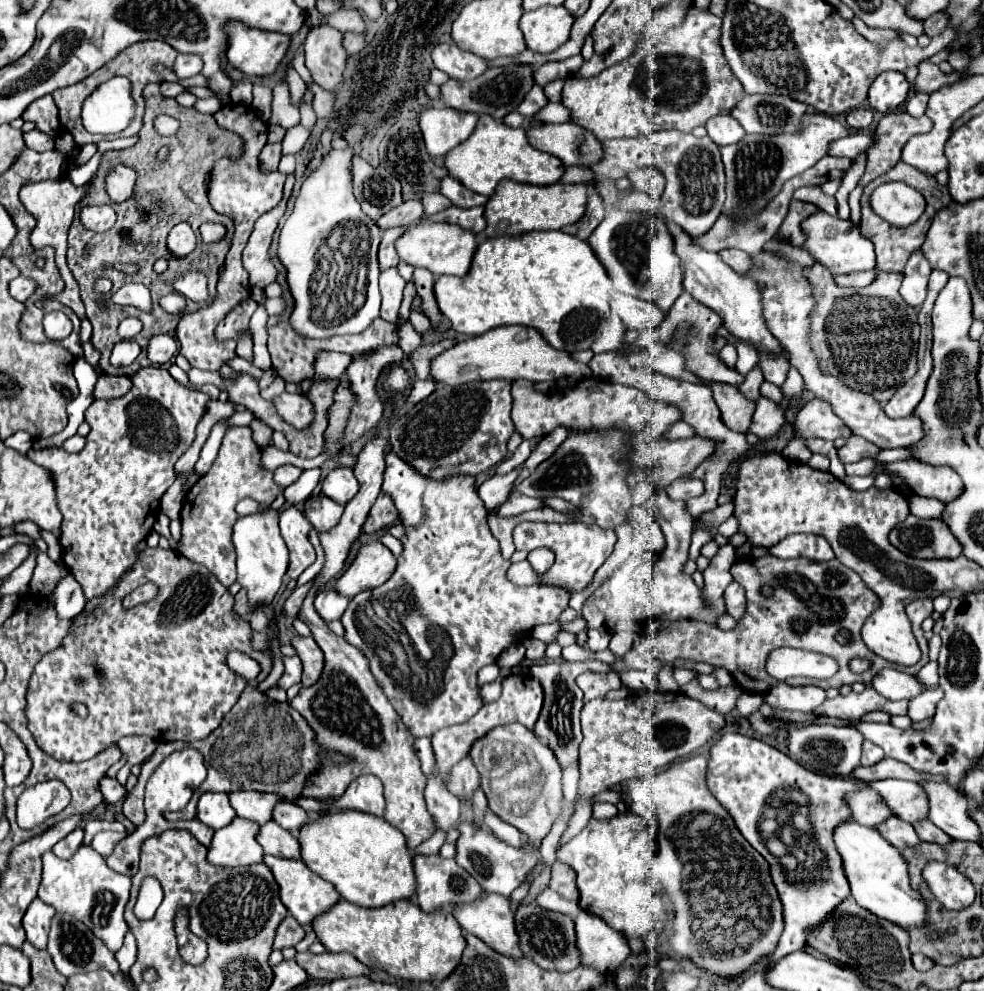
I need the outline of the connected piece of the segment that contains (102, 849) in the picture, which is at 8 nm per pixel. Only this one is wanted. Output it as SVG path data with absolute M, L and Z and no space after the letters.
M102 831L102 833L98 833L98 835L94 837L92 849L96 849L102 857L106 857L106 855L112 853L112 849L114 849L126 835L128 835L128 831L122 831L122 833L118 833L118 831Z

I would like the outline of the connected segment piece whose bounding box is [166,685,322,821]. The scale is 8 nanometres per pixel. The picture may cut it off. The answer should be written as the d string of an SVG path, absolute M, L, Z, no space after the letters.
M248 685L244 689L244 693L240 695L238 703L230 709L230 713L226 713L222 725L216 731L212 731L206 739L192 741L188 745L198 749L204 755L204 765L208 769L208 777L200 785L198 793L194 793L194 797L190 799L190 803L186 805L184 811L166 813L166 819L170 819L170 821L194 819L196 817L198 799L200 799L202 793L208 793L208 791L234 793L234 791L250 791L250 789L254 789L254 791L262 791L262 793L280 793L284 797L298 797L302 793L306 777L320 767L320 755L322 755L316 749L316 741L314 741L312 729L308 727L306 719L302 715L298 715L288 703L276 703L276 701L268 699L262 691L252 687L252 685Z

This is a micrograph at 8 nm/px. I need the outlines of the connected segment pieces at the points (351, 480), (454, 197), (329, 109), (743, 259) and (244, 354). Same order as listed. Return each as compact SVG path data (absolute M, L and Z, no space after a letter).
M340 467L328 473L322 483L322 493L340 505L346 505L358 493L358 481L348 467Z
M446 175L442 181L440 181L440 193L444 193L448 199L456 207L462 207L462 209L470 209L470 207L476 207L476 205L486 205L488 197L484 195L478 195L470 189L466 189L456 177L452 175Z
M314 80L307 84L307 88L313 92L313 109L317 118L334 118L336 113L334 111L335 99L333 94L320 87Z
M724 249L720 251L720 257L726 265L734 267L738 273L744 273L750 269L750 257L744 253L744 251L738 251L738 249Z
M242 333L237 339L236 354L247 361L253 360L253 341L249 335Z

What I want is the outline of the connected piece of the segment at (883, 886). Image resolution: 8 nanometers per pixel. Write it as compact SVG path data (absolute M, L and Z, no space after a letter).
M846 821L838 825L834 843L844 861L844 873L848 877L852 897L860 907L906 931L928 927L928 907L924 897L910 887L906 859L880 835L878 829L858 825L856 821Z

